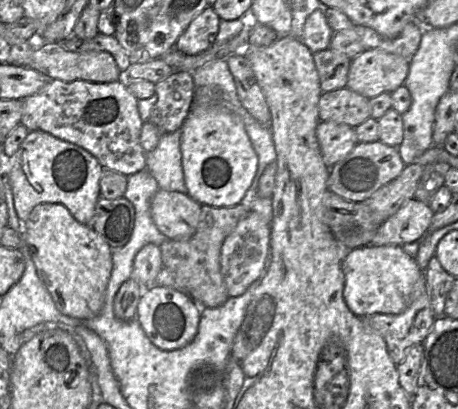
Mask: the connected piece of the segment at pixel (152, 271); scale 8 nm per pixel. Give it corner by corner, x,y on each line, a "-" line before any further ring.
155,244
145,245
135,256
131,279
144,290
154,285
155,279
163,269
160,247

